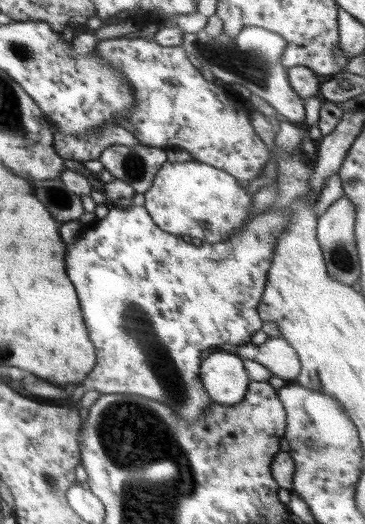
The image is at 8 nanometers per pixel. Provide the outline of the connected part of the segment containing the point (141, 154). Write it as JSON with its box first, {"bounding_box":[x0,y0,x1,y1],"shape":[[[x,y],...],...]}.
{"bounding_box":[98,145,167,193],"shape":[[[110,145],[98,159],[105,170],[117,179],[131,185],[136,193],[145,193],[152,184],[155,174],[167,162],[164,149],[146,146]]]}

